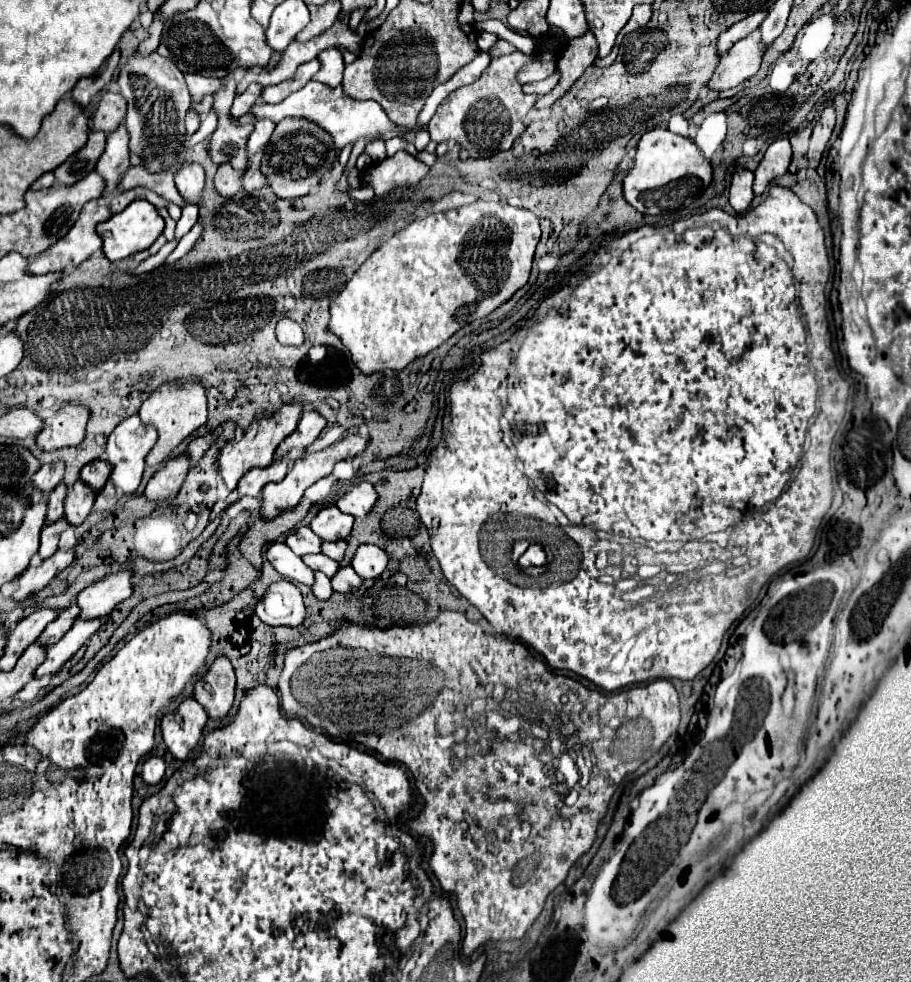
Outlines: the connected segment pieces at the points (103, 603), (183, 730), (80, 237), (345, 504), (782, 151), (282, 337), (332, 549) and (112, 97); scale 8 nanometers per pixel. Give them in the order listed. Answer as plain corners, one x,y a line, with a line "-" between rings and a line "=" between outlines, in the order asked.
120,571
114,575
104,577
102,581
92,583
86,587
76,603
80,607
78,619
102,619
106,617
120,601
128,599
132,595
132,573
=
186,699
174,713
162,717
164,743
176,759
180,761
190,759
192,751
202,739
206,721
208,721
206,709
194,699
=
98,199
86,203
82,207
82,215
78,223
58,241
58,245
50,247
42,255
34,257
30,263
30,273
42,275
50,271
64,271
68,265
80,265
94,251
102,247
100,235
96,235
96,225
110,219
112,211
108,205
98,205
=
362,481
360,485
352,487
336,505
340,511
344,511
348,515
352,515
356,519
364,519
376,507
376,503
378,503
376,489
370,483
=
782,137
782,139
774,141
766,149
766,153
764,153
758,169
754,171
754,175
756,175
754,193
756,195
762,195
766,191
766,187
770,187
770,183
776,177
782,177
788,171
790,161
792,161
792,147
790,147
788,139
=
290,319
278,321
276,335
278,335
278,341
282,345
298,345
298,343
304,341
304,335
302,335
300,325
296,321
290,321
=
324,541
322,543
322,553
328,555
330,559
334,559
334,561
342,561
344,553
346,553
346,547
348,547
346,541
334,541
334,543
=
104,93
100,105
92,117
92,129
102,133
112,133
126,119
126,99
118,93

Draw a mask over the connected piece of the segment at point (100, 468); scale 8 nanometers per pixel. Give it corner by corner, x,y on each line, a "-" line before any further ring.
96,459
94,463
88,463
82,471
80,471
80,479
94,491
94,493
100,493
106,479
110,477
110,465
106,461
100,461

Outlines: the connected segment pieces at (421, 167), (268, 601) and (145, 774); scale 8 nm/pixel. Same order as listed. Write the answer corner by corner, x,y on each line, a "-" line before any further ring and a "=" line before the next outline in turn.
398,151
394,157
372,163
368,169
364,169
360,181
362,187
372,187
376,197
388,197
400,187
416,187
428,175
428,171
428,165
408,155
406,151
=
282,579
266,591
264,599
256,605
256,615
272,627
288,625
288,627
300,627
306,619
306,605
300,589
=
150,757
150,759
146,759
146,763
142,765
142,779
144,779
148,785
156,785
156,783
162,781
164,771
166,771
164,759
160,759
160,757

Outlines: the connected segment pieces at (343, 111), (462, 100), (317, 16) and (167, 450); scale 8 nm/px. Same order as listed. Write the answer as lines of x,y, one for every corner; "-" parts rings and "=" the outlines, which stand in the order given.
308,81
302,89
298,89
296,93
288,95
284,101
276,103
276,105
268,105
268,103
256,103
250,109
250,115
254,115
254,119
272,119
274,123
280,123
284,117
306,117
306,119
314,119
314,123
318,123
320,127
324,127
326,131
330,131
330,135
334,137
334,143
338,149
344,149
346,145
354,145
358,139
362,137
382,137
390,131
396,131
398,137
408,139
406,133
400,131
400,127
396,123
392,123
384,109
376,103
376,101
356,101
350,99
342,93
342,87
326,87
318,81
=
508,53
508,55
500,55
498,59
494,59
490,63
490,67
482,73
482,77
466,87
460,87
456,91
452,91
438,107
438,111
434,113
434,117
428,123
428,131
430,131
430,139
436,143
442,141
454,141
458,143
464,151
468,151
468,155
472,159
490,159
492,155
500,153
500,151
508,151
512,147
512,143
526,131
524,125
524,117
534,109
538,95
528,95
522,91
522,83
518,81
518,71
526,65
532,63
534,59
524,55
524,53
=
326,3
326,7
310,7
310,23
296,35
298,43
306,43
326,29
330,29
338,19
338,3
=
184,383
184,385
162,385
156,393
152,393
140,407
140,419
144,425
150,425
158,431
158,441
150,455
146,457
146,465
154,467
160,465
164,459
170,457
170,453
192,433
196,433
206,423
206,395
202,391
202,385
196,383

